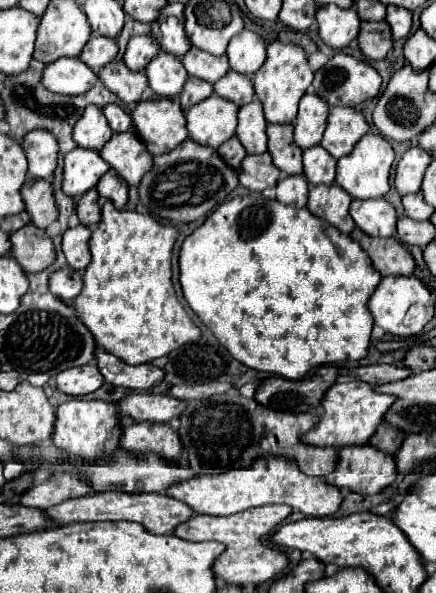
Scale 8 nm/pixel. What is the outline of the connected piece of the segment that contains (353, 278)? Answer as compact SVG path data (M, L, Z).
M259 193L225 201L221 207L217 207L205 219L205 223L201 227L197 227L183 241L181 251L179 251L179 283L183 289L183 297L189 303L189 307L197 313L201 323L211 329L211 333L231 353L233 359L247 365L249 369L273 373L274 376L285 377L285 379L299 379L299 377L305 377L311 369L317 369L321 365L333 365L333 363L341 363L341 361L359 361L367 355L371 329L373 329L373 317L367 309L367 301L379 281L381 281L381 275L371 265L369 255L349 235L343 235L333 225L319 221L307 209L283 205L275 199L261 197Z

